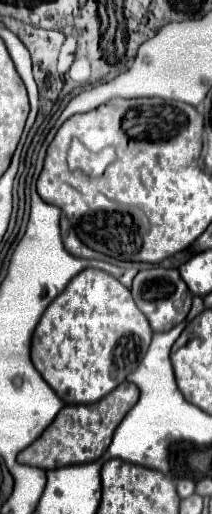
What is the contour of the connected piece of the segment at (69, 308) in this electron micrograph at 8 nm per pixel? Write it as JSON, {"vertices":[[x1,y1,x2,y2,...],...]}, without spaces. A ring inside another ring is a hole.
{"vertices":[[86,268,74,276,64,292,46,308,32,334,30,352,36,370,54,388,60,400,66,404,92,404,110,394,120,382,126,380,130,372,136,370,150,346,150,340,152,330,146,316,142,316,142,312,136,308,130,290,108,272]]}

